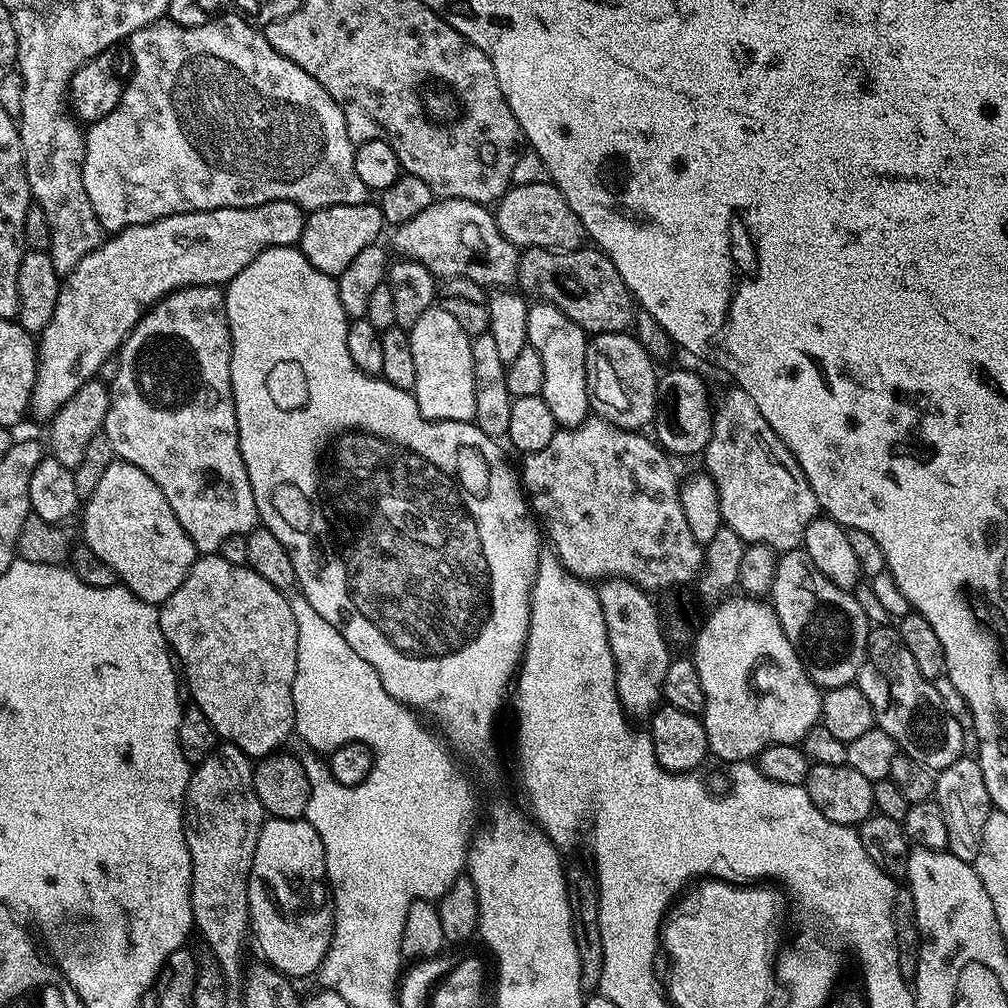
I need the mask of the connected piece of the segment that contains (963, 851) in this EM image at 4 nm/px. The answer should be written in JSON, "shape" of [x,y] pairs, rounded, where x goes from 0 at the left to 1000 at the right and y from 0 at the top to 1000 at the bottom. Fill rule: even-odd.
{"shape":[[[956,748],[942,760],[932,763],[927,793],[935,804],[935,812],[938,812],[939,844],[966,855],[970,851],[970,843],[974,843],[974,823],[978,823],[978,812],[982,812],[986,804],[978,784],[978,772],[974,772],[971,753],[964,751],[963,754],[960,748]]]}

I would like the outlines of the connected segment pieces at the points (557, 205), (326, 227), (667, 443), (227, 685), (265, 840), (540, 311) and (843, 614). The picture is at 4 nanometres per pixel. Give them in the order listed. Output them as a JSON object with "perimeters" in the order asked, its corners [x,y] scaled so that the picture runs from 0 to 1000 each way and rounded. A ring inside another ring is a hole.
{"perimeters":[[[[516,183],[504,188],[490,206],[494,228],[507,242],[522,246],[546,246],[553,250],[569,250],[580,241],[581,231],[577,220],[558,196],[552,184]],[[516,183],[516,184],[515,184]],[[493,205],[493,206],[492,206]]],[[[362,200],[351,204],[323,204],[305,211],[302,227],[296,243],[302,255],[319,272],[333,276],[348,258],[363,244],[374,241],[378,237],[377,229],[383,226],[380,208],[376,201]]],[[[671,365],[652,376],[649,433],[660,448],[668,453],[693,453],[706,434],[707,412],[708,405],[704,397],[702,401],[702,385],[692,370]]],[[[202,550],[192,557],[189,565],[181,577],[181,581],[177,581],[177,585],[173,585],[173,589],[169,589],[169,593],[165,593],[165,597],[158,600],[158,605],[159,624],[165,633],[168,644],[173,648],[174,654],[181,664],[181,675],[185,680],[186,689],[188,687],[190,689],[189,697],[192,701],[200,704],[200,708],[204,708],[204,712],[208,712],[208,720],[212,720],[215,731],[219,735],[238,742],[248,752],[261,752],[271,749],[277,743],[274,741],[286,729],[289,731],[294,721],[292,669],[294,668],[294,654],[296,653],[296,617],[292,617],[292,605],[288,605],[287,592],[279,584],[268,581],[268,577],[264,577],[264,573],[260,573],[260,569],[256,569],[245,560],[224,558],[224,554],[220,554],[216,550]]],[[[273,812],[263,813],[260,823],[256,827],[256,839],[252,839],[252,855],[248,863],[248,871],[246,872],[246,911],[248,914],[248,925],[252,930],[252,937],[258,939],[258,944],[263,948],[265,955],[273,960],[275,964],[281,964],[287,970],[295,970],[294,968],[306,968],[314,963],[317,957],[321,955],[325,940],[329,937],[331,928],[331,901],[327,896],[327,882],[324,875],[323,859],[321,858],[321,840],[319,839],[319,831],[315,827],[315,823],[312,823],[312,819],[308,819],[308,815],[304,813],[296,813],[276,813]]],[[[532,300],[525,305],[522,315],[522,327],[524,328],[524,340],[527,345],[534,347],[538,351],[538,368],[540,378],[538,379],[537,395],[546,403],[546,408],[550,411],[553,422],[566,423],[576,421],[585,412],[585,402],[583,400],[583,372],[581,371],[581,355],[583,354],[584,334],[578,325],[573,323],[558,309],[554,304],[543,300]]],[[[798,543],[773,549],[764,598],[770,605],[770,611],[774,615],[780,633],[784,633],[792,653],[802,666],[802,672],[809,677],[811,683],[814,685],[830,683],[836,679],[844,679],[852,672],[853,662],[861,648],[863,620],[859,609],[855,609],[855,601],[851,601],[848,590],[842,584],[827,581],[827,577],[823,577],[810,564]]]]}

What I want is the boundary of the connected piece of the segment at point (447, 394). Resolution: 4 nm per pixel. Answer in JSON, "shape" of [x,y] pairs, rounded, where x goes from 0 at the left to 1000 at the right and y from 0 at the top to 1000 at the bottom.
{"shape":[[[430,304],[411,319],[407,326],[407,347],[411,347],[411,363],[415,366],[415,375],[411,392],[415,399],[415,407],[424,417],[445,417],[446,419],[471,418],[470,411],[470,355],[468,354],[468,338],[454,323],[454,318],[447,312],[442,312],[436,304]]]}

